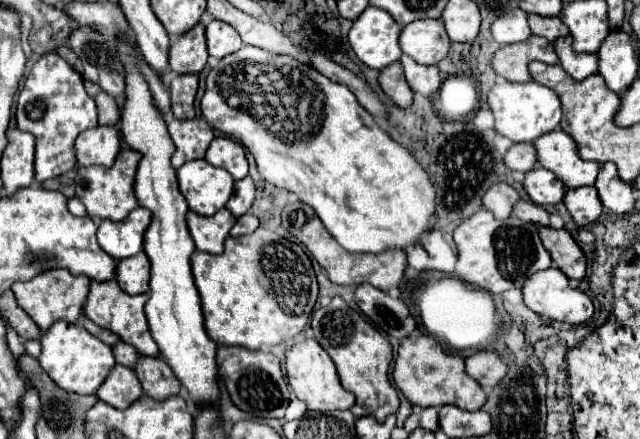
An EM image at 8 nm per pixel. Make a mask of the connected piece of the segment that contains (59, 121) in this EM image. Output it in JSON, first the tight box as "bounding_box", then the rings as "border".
{"bounding_box":[16,53,98,183],"border":[[[48,53],[34,63],[34,69],[24,81],[18,95],[16,121],[20,131],[28,131],[36,137],[34,179],[44,183],[46,179],[78,169],[74,141],[82,131],[98,125],[98,113],[94,99],[84,91],[82,75],[76,73],[58,53]]]}

